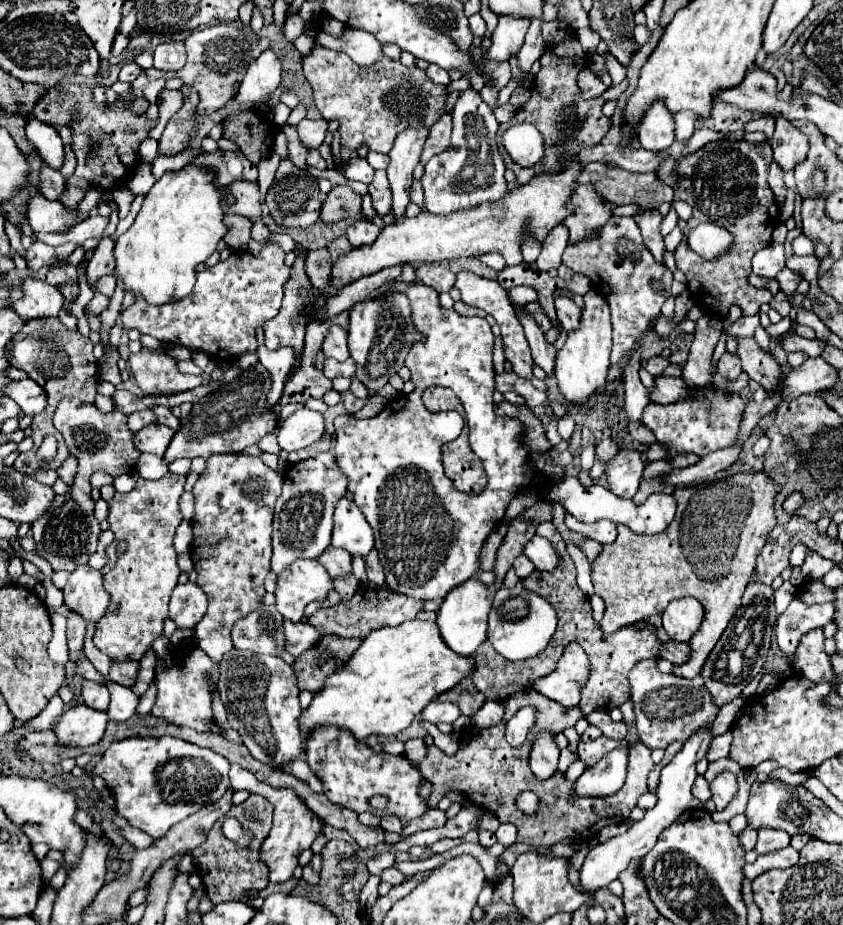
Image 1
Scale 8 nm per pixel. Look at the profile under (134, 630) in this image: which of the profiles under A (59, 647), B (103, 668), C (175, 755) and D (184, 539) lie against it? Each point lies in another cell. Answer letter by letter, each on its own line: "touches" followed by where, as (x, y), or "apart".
A: apart
B: touches (96, 646)
C: apart
D: touches (174, 537)

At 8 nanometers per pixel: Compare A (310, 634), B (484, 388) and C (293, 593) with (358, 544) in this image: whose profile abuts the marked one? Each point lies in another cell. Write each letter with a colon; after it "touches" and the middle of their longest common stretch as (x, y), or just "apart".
A: apart
B: touches (366, 520)
C: apart

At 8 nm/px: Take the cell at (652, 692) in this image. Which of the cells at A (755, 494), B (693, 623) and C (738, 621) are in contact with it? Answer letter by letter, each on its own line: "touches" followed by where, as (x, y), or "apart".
A: touches (684, 677)
B: apart
C: touches (709, 691)

